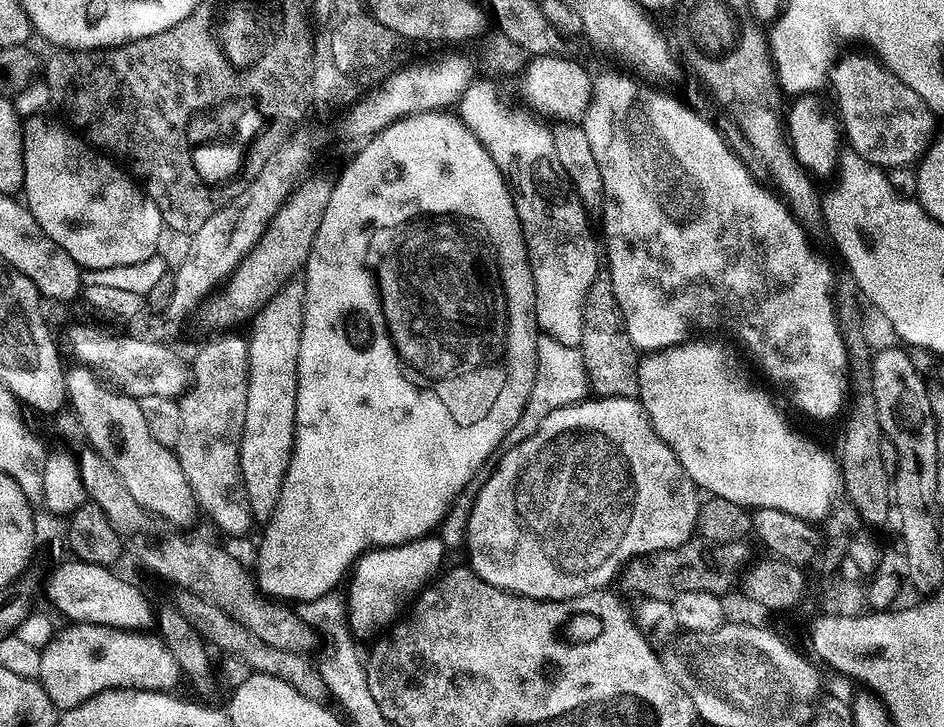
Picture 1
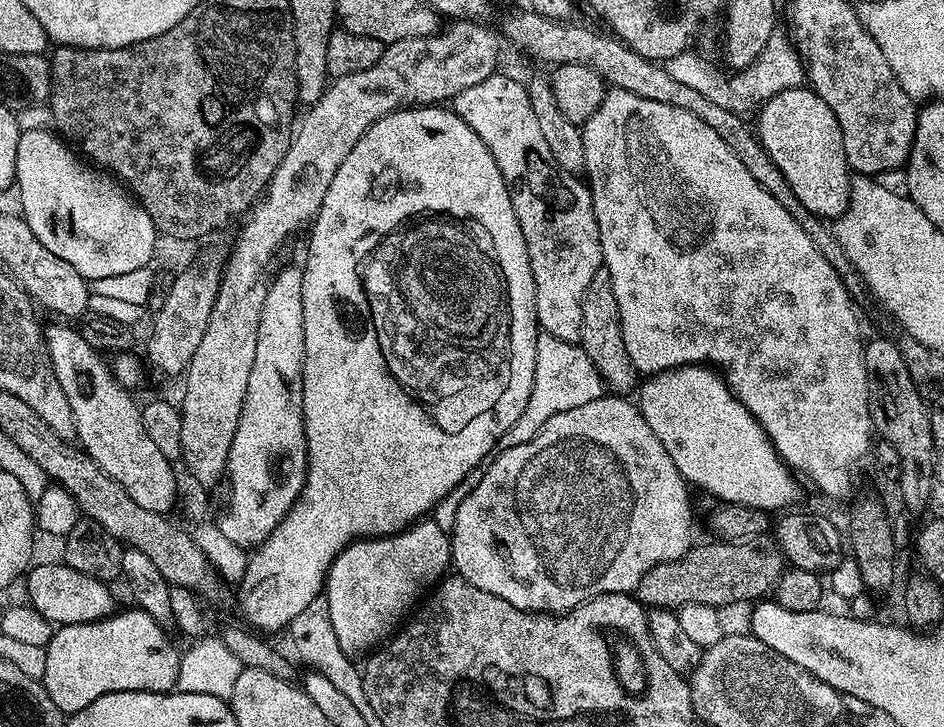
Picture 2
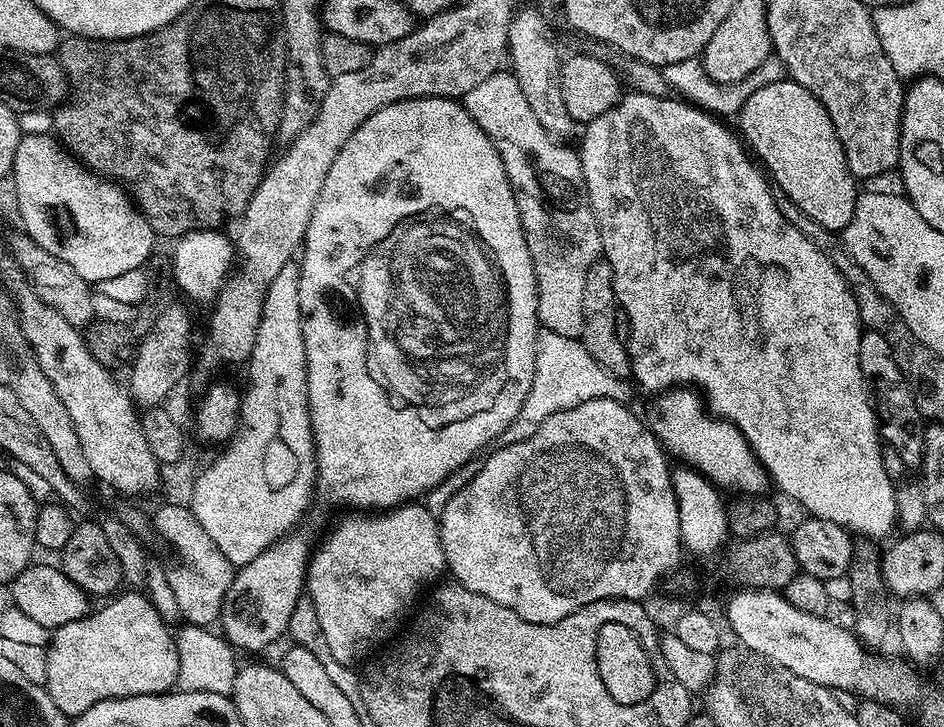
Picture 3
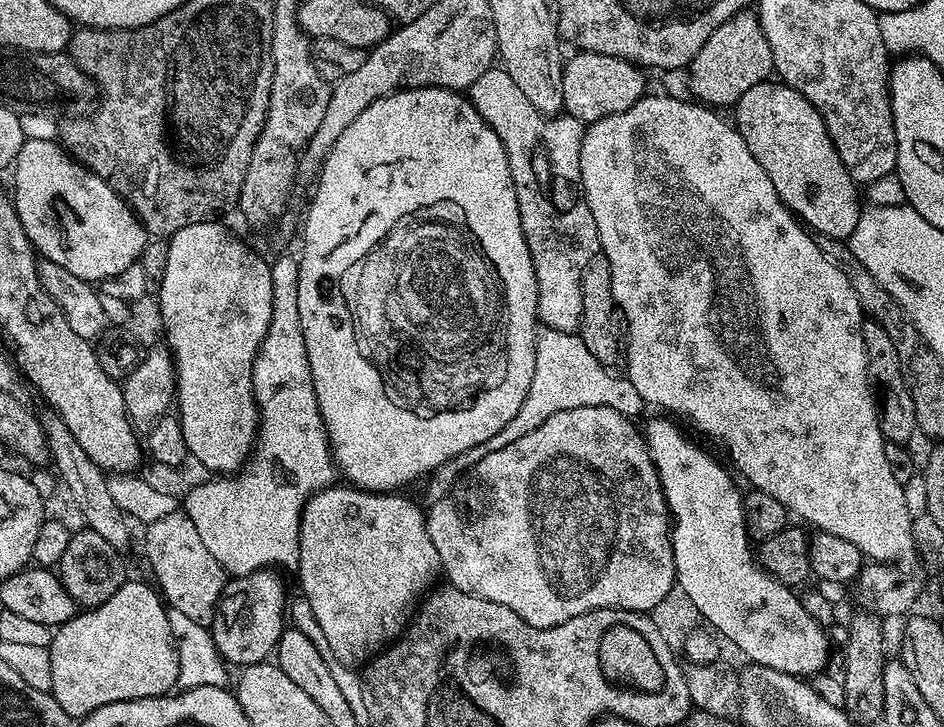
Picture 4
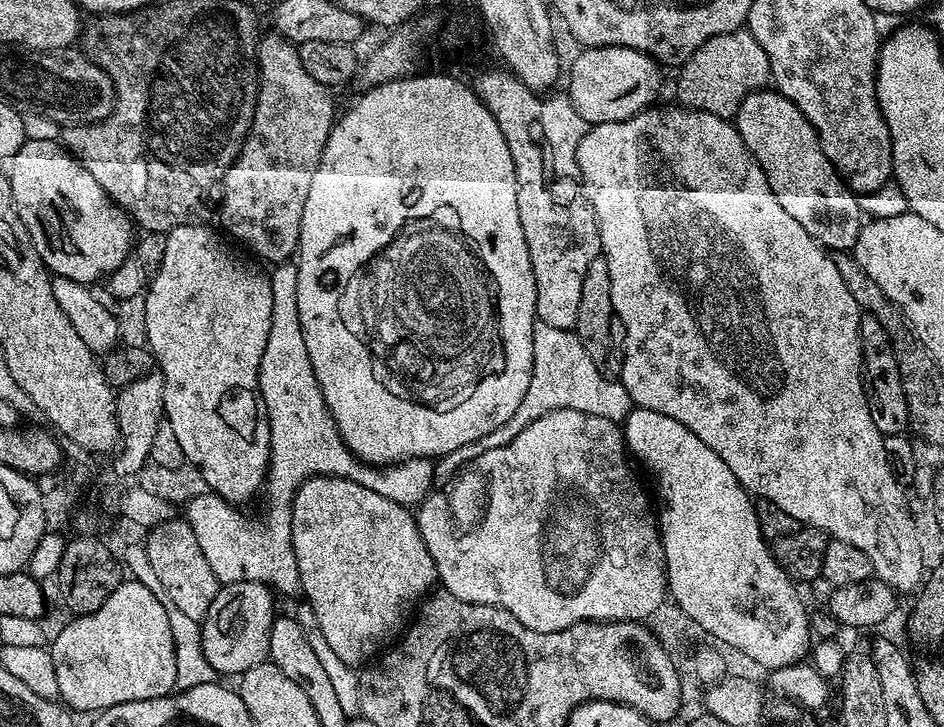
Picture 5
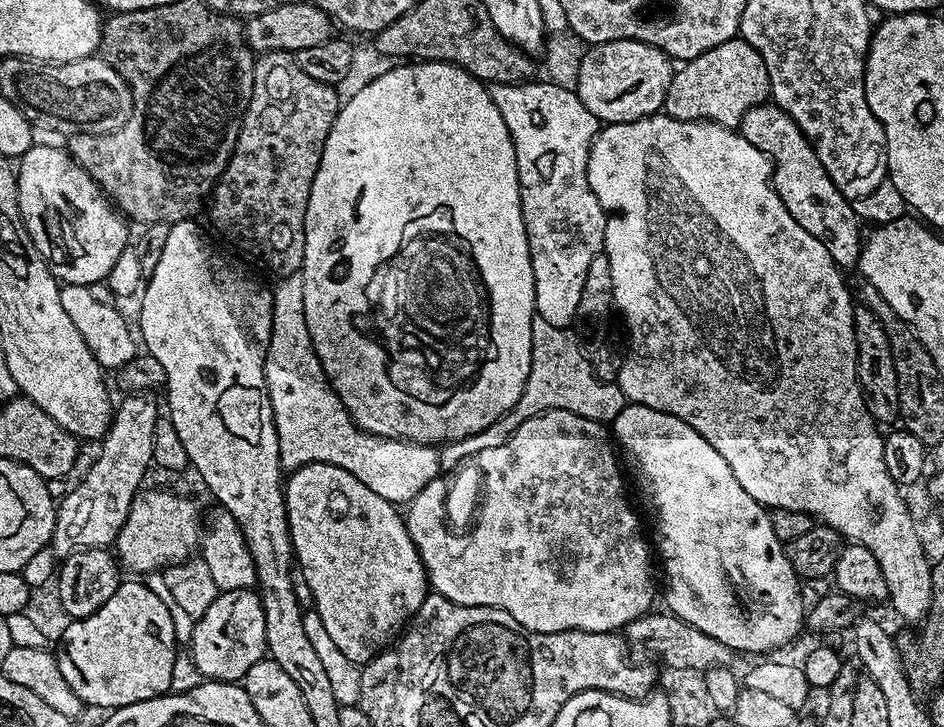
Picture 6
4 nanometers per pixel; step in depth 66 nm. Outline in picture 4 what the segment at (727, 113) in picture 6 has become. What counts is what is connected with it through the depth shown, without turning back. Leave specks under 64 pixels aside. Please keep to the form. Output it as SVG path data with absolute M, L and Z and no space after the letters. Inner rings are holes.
M745 10L739 12L734 18L722 22L722 26L718 26L718 30L714 30L714 34L710 34L710 38L706 38L702 50L698 50L698 54L694 54L692 63L688 65L686 71L691 95L699 103L705 106L715 106L720 110L724 110L727 104L728 107L734 106L742 98L742 94L746 93L746 90L767 81L773 75L774 69L770 44L766 42L766 36L762 34L759 15L755 11Z

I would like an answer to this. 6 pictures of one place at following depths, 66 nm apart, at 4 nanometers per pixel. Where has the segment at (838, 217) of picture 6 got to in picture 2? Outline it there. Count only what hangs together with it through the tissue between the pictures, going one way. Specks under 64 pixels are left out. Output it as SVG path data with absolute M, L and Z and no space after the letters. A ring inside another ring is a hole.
M789 85L786 90L773 93L759 108L756 135L794 194L823 220L840 216L848 205L852 171L833 110L811 87L803 85Z

